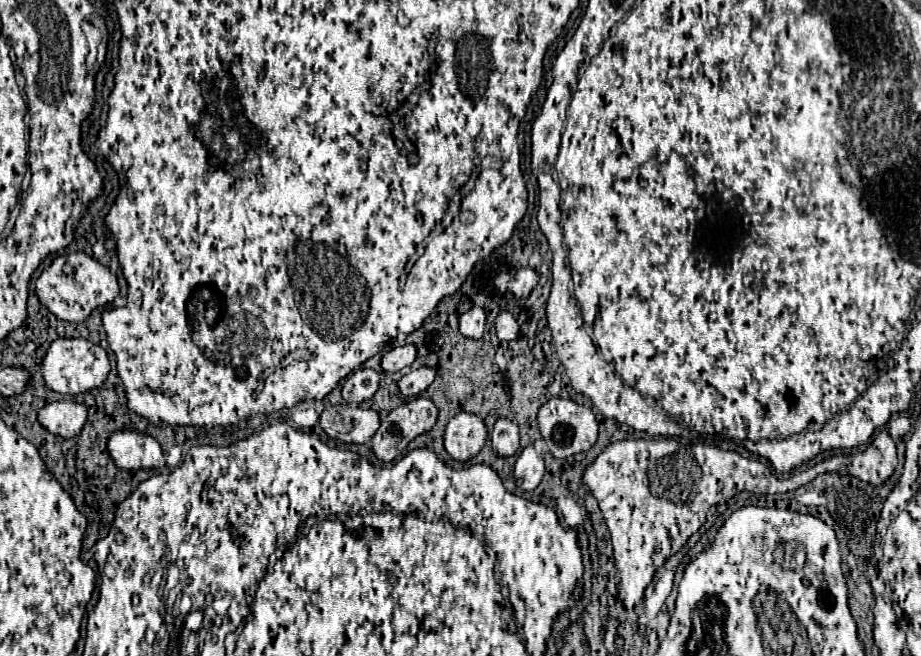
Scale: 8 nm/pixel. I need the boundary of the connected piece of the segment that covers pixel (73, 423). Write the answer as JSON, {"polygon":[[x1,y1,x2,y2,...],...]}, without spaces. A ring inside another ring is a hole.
{"polygon":[[56,401,38,411,40,425,64,439,72,439,80,435,82,425,86,423,86,405,76,401]]}

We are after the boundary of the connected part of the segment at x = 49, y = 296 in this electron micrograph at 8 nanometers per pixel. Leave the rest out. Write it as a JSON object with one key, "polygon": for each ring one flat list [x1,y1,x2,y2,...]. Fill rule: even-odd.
{"polygon":[[82,253,58,255,50,263,50,267,46,267,40,273,34,287,36,287,36,295,40,303,46,305,50,313,54,313,62,321,76,321,76,323,82,323,92,313,94,307,112,303,120,293,118,281,110,273,110,269,100,265,92,257,82,257]]}

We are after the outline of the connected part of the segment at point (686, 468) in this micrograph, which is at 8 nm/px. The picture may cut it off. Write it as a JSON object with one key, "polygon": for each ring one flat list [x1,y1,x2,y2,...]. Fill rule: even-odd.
{"polygon":[[882,429,874,441,860,453,854,453,850,459,848,455,836,455,832,459,826,459,818,465,814,465,808,471,800,471,798,477,790,479,778,479,774,473,770,473,770,467,758,460,742,457,736,452,708,447,702,443,696,445,680,445,676,439,622,439,616,443,610,443,584,471,584,485,592,491,592,495,598,501,598,507,602,511,602,517,608,525,612,547,614,547,614,563,620,577,620,591,618,599,624,603,626,609,632,609,644,595,644,589,650,585,654,573,658,567,666,563,666,559,674,553,678,553,686,541,704,525,706,511,710,505,727,502,740,491,752,491,752,493,786,493,796,487,802,487,810,483,818,473,826,471,838,471,848,473,852,477,858,477,860,481,868,485,882,485,896,469,896,445,886,429]]}

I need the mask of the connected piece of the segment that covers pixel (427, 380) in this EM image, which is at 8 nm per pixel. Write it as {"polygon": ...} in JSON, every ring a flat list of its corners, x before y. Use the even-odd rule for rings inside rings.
{"polygon":[[418,367,418,369,410,371,408,375,404,375,398,381,398,389,400,389,402,395,414,397,414,395,418,395,420,391,424,391,434,381,434,375,436,375,434,369,430,369,430,367]]}

